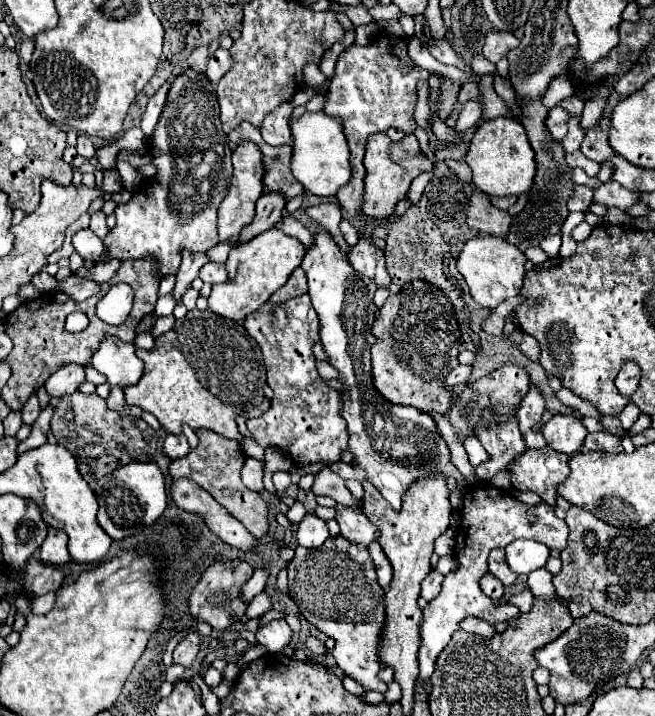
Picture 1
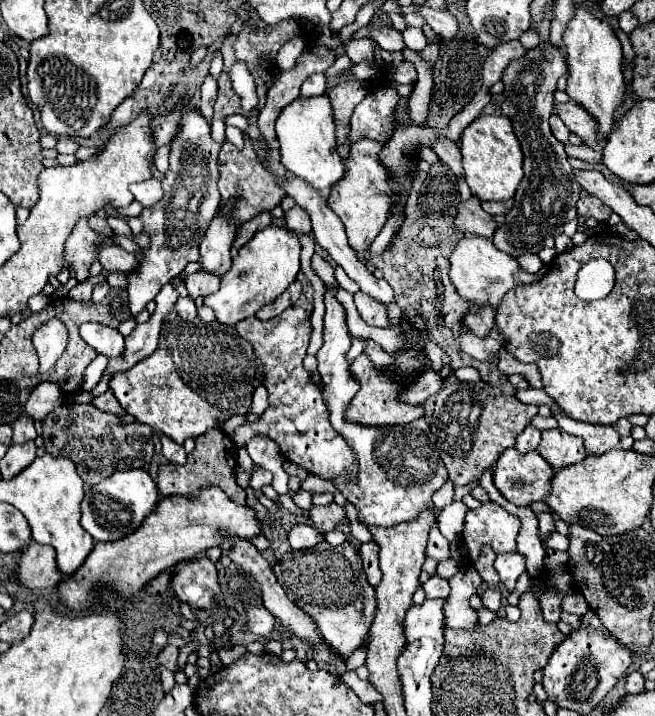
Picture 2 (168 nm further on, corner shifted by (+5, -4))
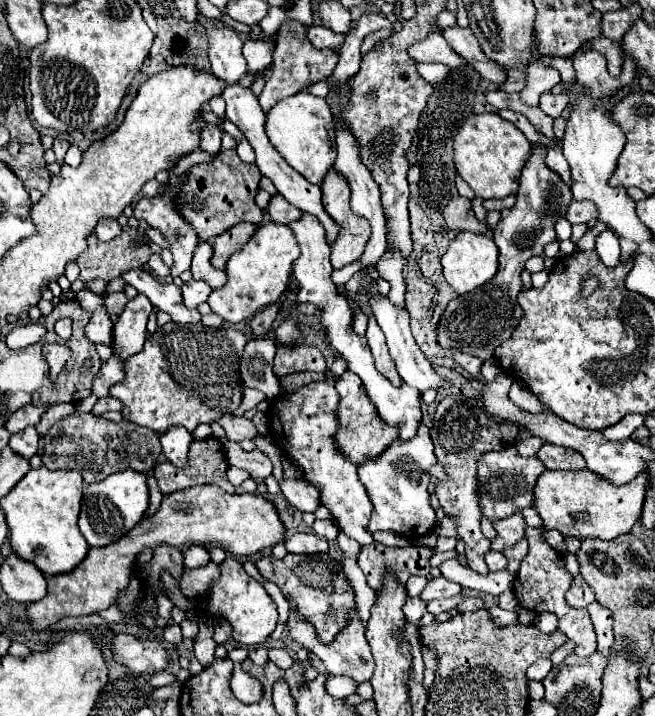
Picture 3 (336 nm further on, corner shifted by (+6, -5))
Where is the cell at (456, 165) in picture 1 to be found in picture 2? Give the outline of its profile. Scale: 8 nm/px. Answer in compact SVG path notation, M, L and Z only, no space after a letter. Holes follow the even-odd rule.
M472 197L464 203L460 203L454 223L466 235L472 233L472 235L480 235L480 237L492 237L496 231L496 223L494 223L492 215L488 215L480 207L478 197Z

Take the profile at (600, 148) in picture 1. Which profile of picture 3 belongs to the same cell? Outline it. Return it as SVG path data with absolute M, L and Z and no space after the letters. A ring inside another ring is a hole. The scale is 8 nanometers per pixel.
M545 92L543 96L541 96L541 110L545 112L545 114L549 114L551 118L559 118L561 116L561 112L563 112L563 108L565 108L565 100L563 100L563 96L555 96L555 94L551 94L551 92Z

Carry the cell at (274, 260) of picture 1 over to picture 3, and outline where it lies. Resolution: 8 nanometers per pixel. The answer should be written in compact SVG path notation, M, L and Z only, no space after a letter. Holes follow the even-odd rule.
M277 222L259 226L255 236L243 246L243 250L229 258L229 264L225 266L229 280L223 288L209 294L207 304L217 316L223 318L223 322L239 324L243 320L249 320L261 308L277 302L279 296L287 290L289 278L293 274L293 262L297 258L299 246L289 226Z

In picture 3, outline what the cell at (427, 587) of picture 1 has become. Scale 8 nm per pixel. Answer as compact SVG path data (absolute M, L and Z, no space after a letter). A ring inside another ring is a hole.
M439 576L439 578L431 578L425 586L425 590L419 594L421 600L429 602L429 600L439 600L439 598L451 598L455 594L461 592L461 586L455 582L449 582L447 578Z

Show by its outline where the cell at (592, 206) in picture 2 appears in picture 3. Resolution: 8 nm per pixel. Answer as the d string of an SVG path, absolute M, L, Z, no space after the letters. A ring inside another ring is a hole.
M573 200L569 210L567 210L567 220L571 224L581 224L581 222L589 222L597 218L597 208L593 202L589 200Z

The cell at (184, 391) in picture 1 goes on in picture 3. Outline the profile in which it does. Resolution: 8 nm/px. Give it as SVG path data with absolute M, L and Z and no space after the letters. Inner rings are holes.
M165 324L153 332L143 350L127 360L127 376L123 382L111 386L109 396L123 402L123 418L139 426L147 426L157 434L167 432L171 426L183 426L193 432L201 422L215 422L225 412L233 414L243 400L243 380L239 372L241 352L247 338L235 328L207 328L199 324Z

